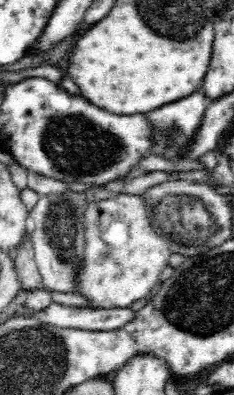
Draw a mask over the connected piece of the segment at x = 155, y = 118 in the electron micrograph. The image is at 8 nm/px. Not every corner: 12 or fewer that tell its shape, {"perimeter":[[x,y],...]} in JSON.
{"perimeter":[[199,89],[142,113],[151,152],[178,161],[211,103]]}

